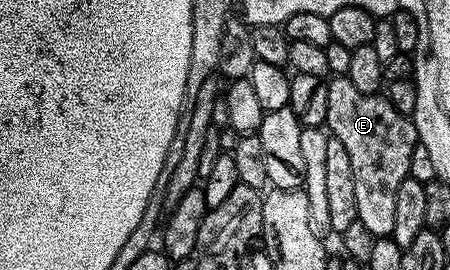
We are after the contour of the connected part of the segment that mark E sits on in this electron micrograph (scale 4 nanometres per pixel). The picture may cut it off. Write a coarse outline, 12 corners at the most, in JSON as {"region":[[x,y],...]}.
{"region":[[328,83],[326,127],[354,169],[356,218],[391,236],[416,126],[383,94]]}

